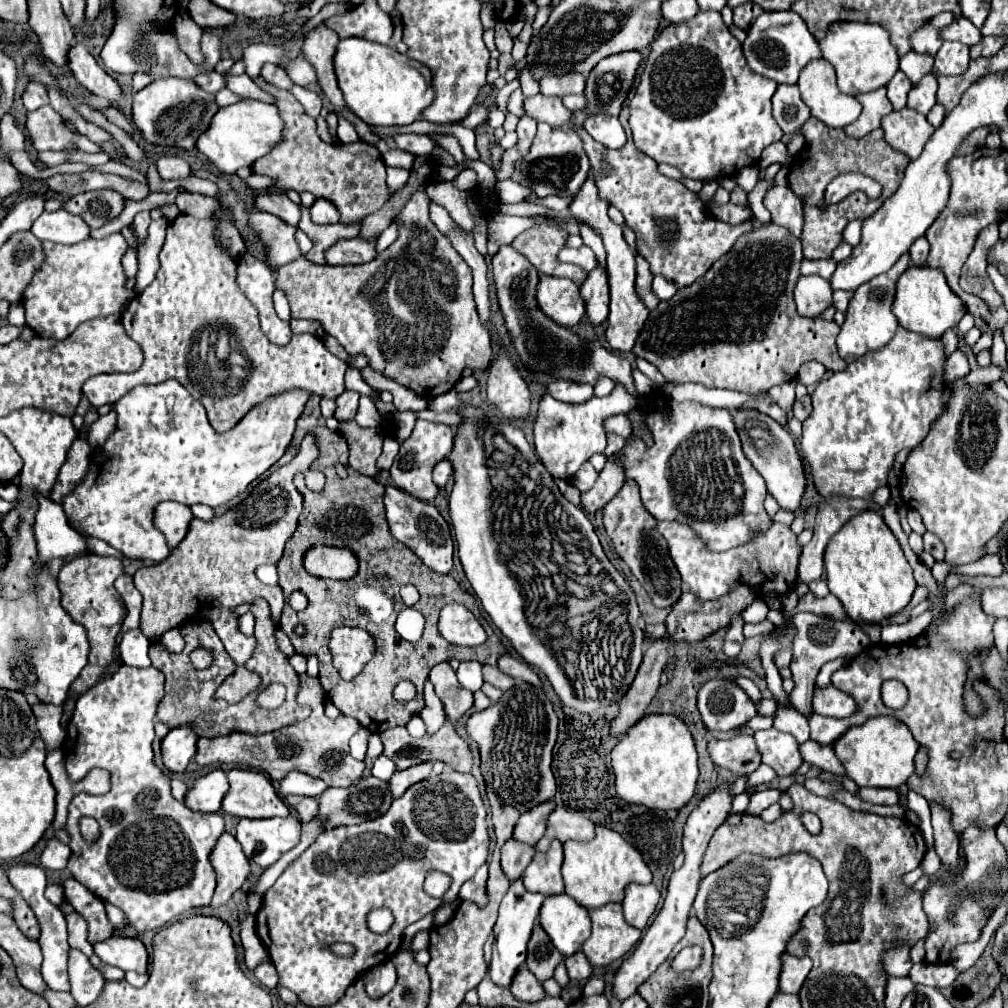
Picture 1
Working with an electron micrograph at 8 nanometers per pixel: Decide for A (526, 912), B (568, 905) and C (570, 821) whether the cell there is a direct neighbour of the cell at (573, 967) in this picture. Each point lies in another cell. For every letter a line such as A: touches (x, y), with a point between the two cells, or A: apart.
A: apart
B: touches (573, 953)
C: apart

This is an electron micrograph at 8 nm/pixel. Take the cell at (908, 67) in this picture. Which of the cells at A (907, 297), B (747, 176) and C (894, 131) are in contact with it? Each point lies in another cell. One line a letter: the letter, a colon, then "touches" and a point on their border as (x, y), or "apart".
A: apart
B: apart
C: apart

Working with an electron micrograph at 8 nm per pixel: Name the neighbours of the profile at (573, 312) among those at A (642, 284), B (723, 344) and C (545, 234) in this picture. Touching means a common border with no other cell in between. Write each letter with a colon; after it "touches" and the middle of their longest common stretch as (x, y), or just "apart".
A: apart
B: apart
C: touches (560, 277)

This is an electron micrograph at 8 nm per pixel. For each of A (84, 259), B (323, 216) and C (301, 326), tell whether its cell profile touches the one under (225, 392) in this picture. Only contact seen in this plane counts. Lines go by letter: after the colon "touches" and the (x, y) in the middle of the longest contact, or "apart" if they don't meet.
A: touches (128, 303)
B: apart
C: touches (308, 332)

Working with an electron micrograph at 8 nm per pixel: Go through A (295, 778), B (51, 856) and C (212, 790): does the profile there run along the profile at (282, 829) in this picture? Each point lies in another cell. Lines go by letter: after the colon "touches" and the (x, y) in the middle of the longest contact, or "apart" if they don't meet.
A: apart
B: apart
C: apart

